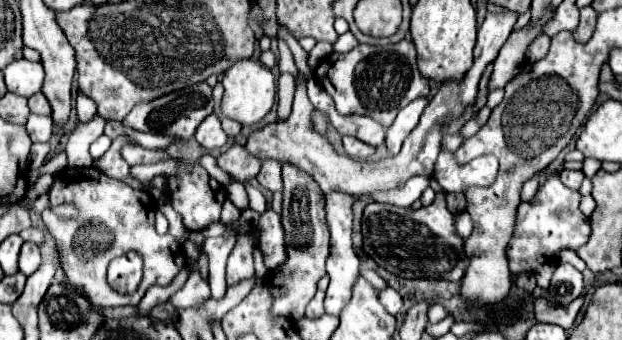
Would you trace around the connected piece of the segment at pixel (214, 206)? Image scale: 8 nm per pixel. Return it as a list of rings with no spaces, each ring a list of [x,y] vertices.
[[[195,165],[191,173],[187,171],[179,171],[177,175],[169,177],[169,185],[167,185],[167,195],[173,203],[173,209],[183,217],[183,225],[189,231],[201,231],[205,229],[209,223],[219,221],[221,215],[221,205],[227,199],[225,189],[201,167]]]

